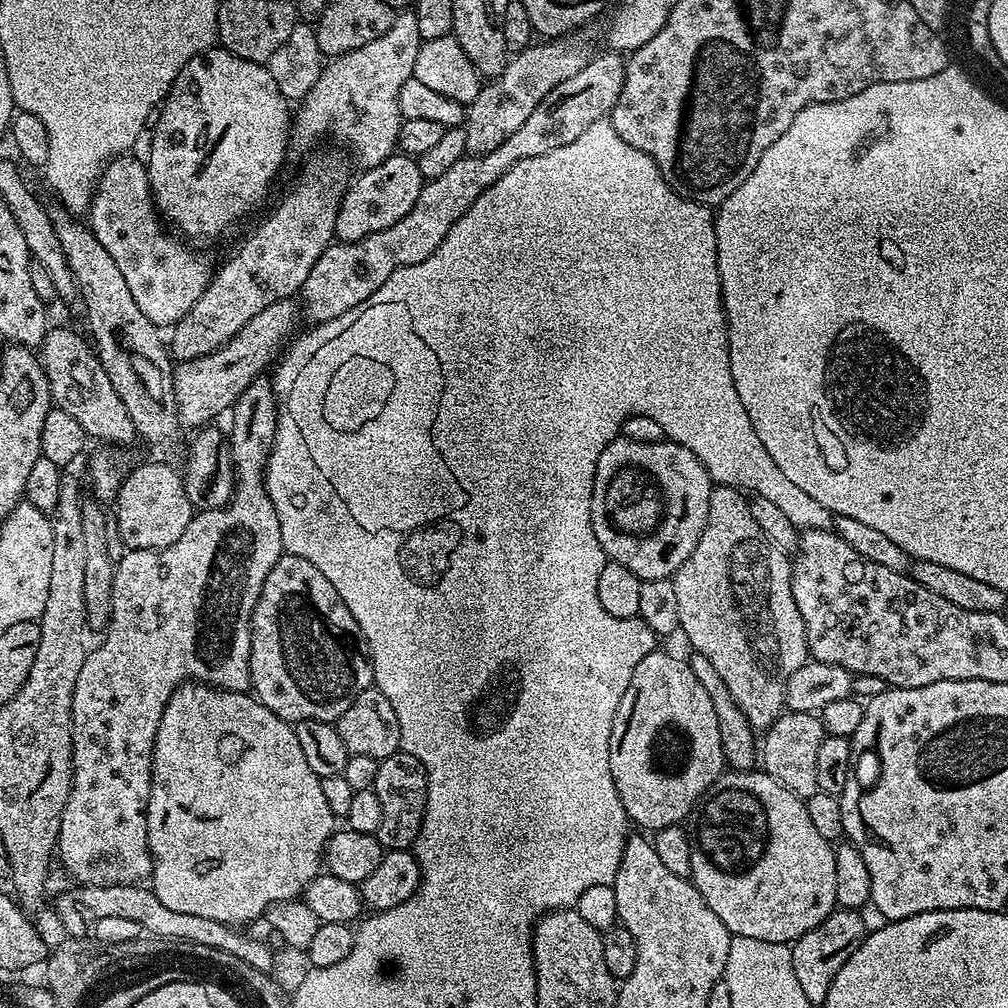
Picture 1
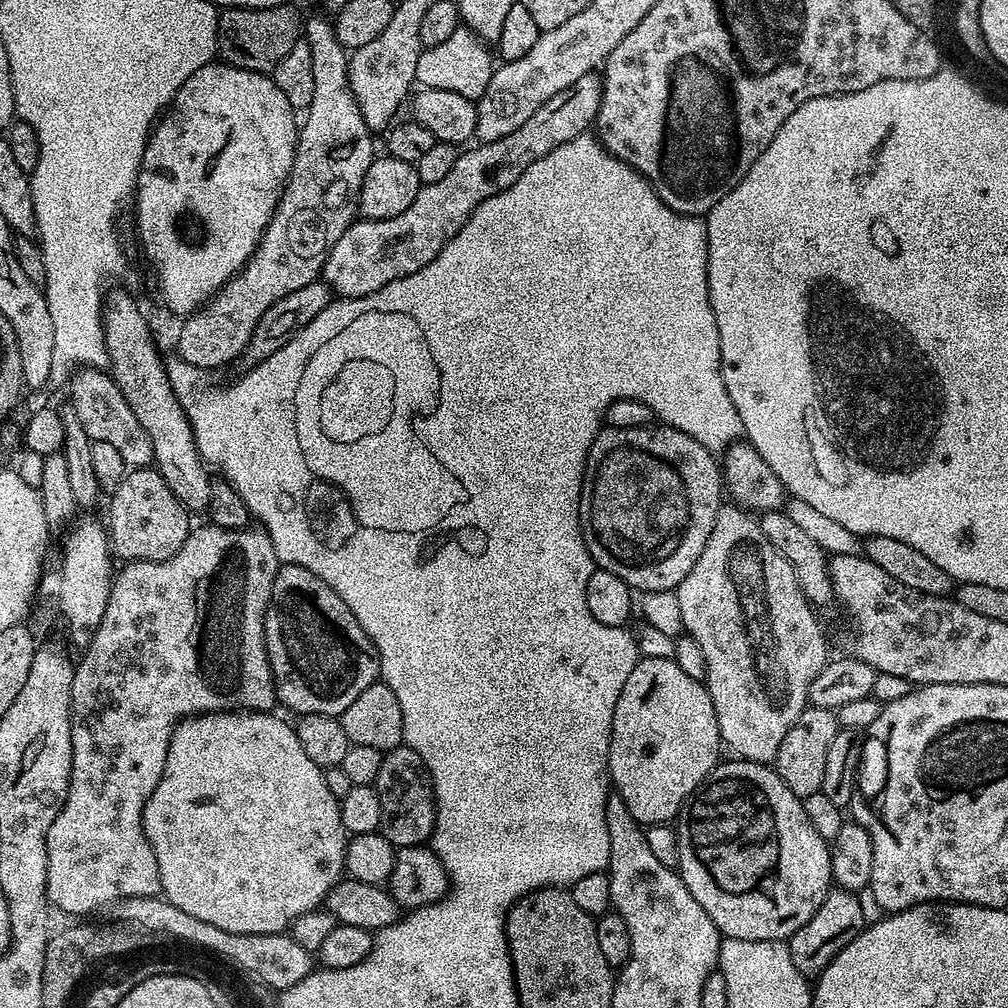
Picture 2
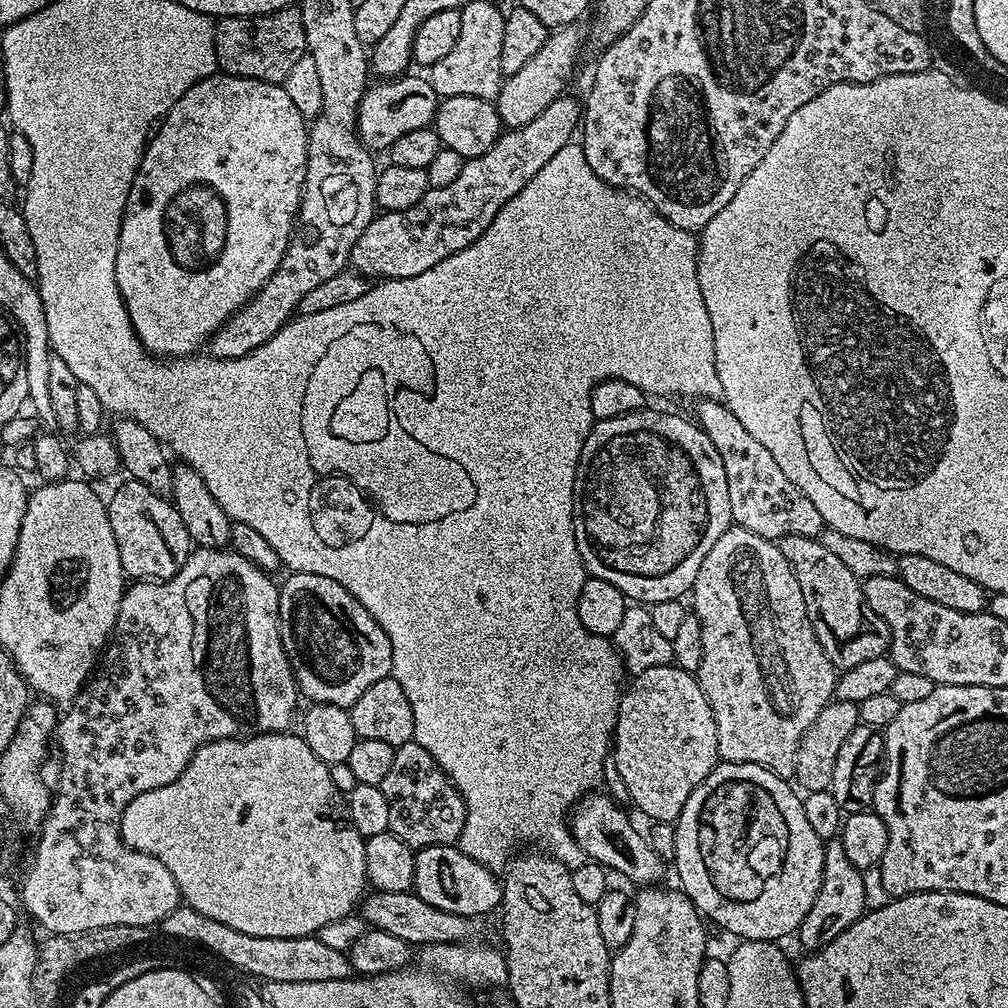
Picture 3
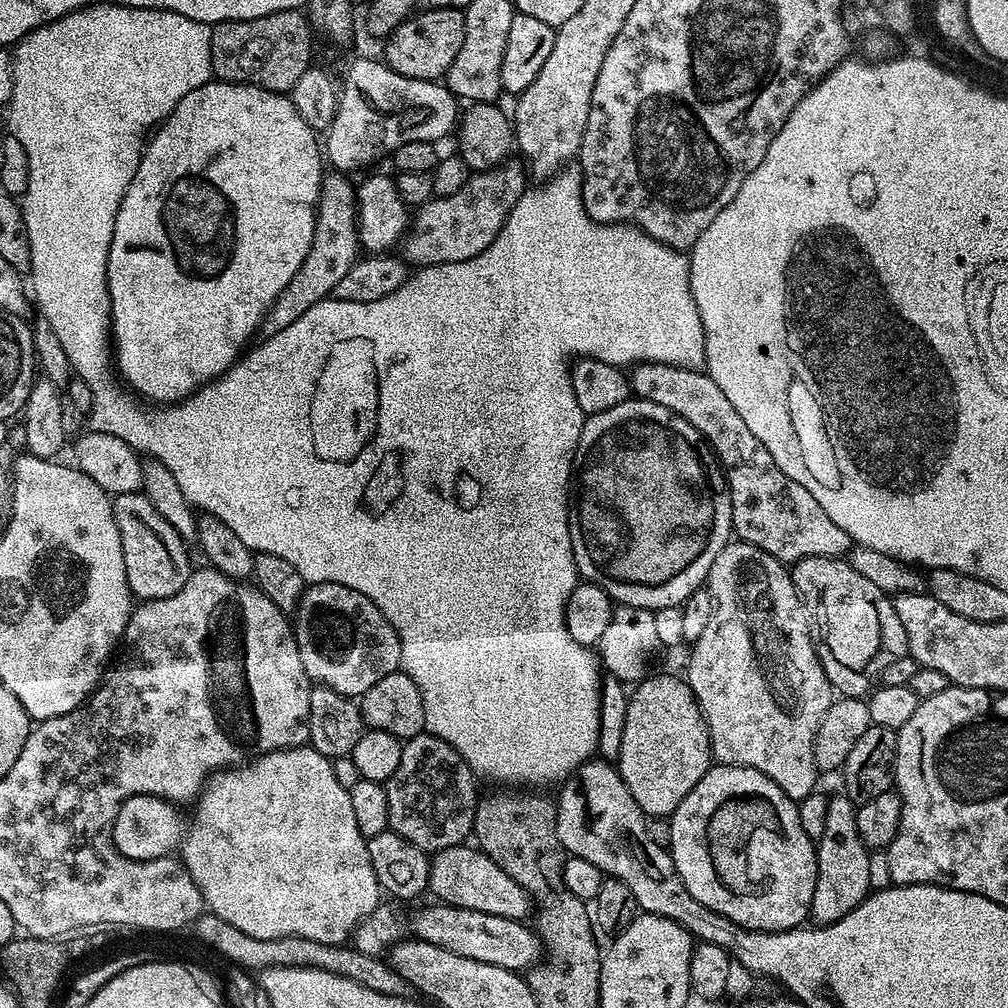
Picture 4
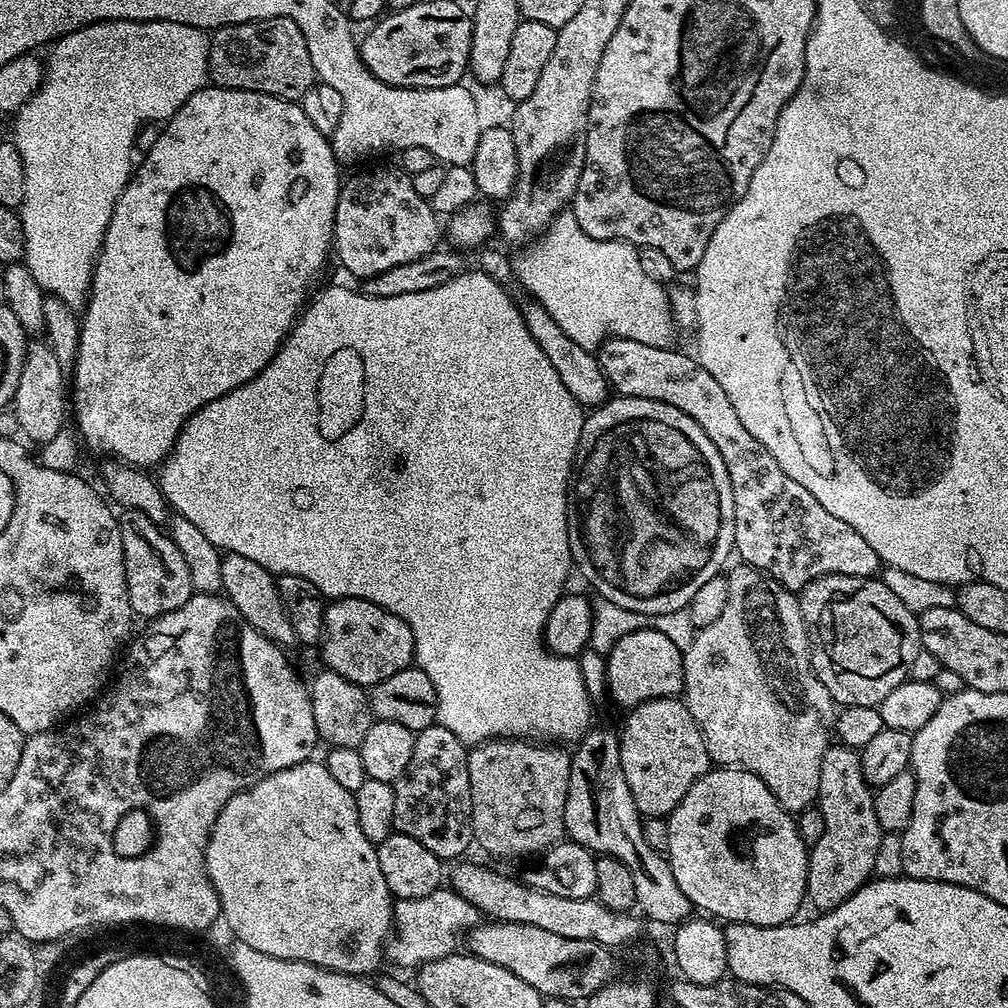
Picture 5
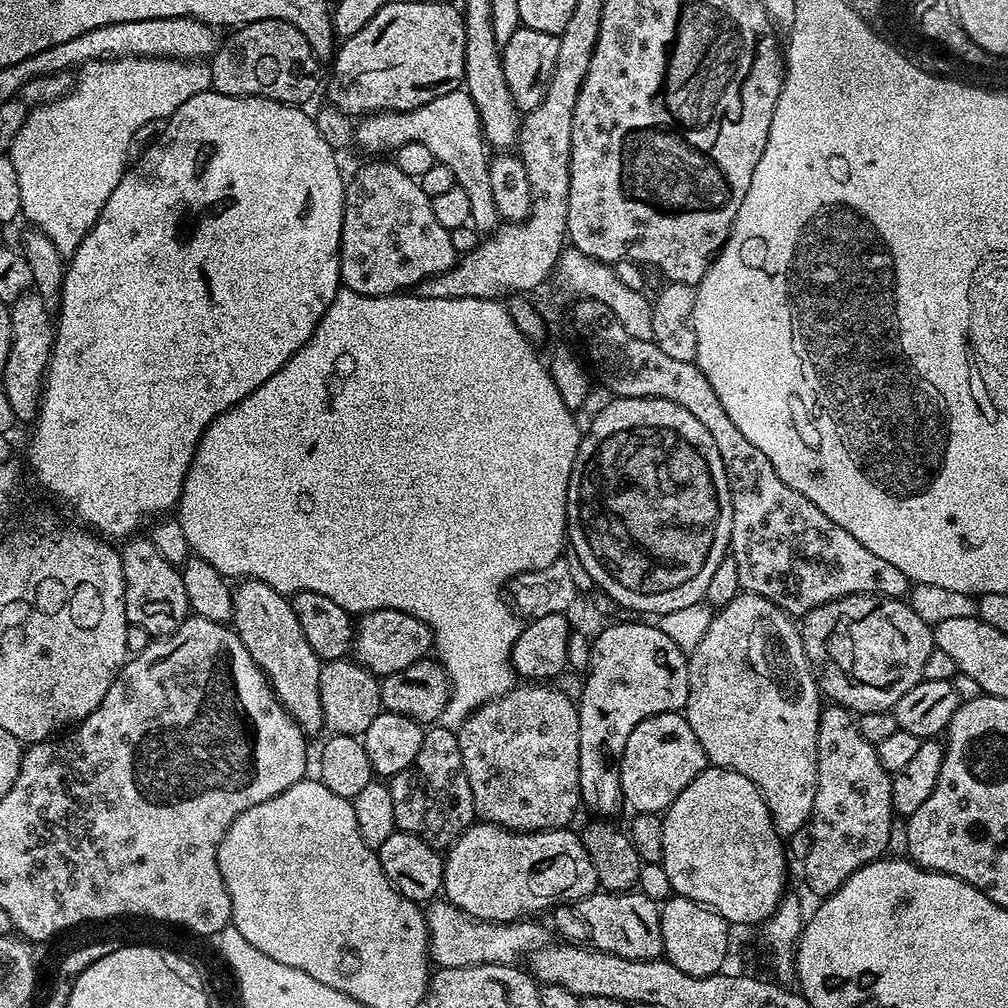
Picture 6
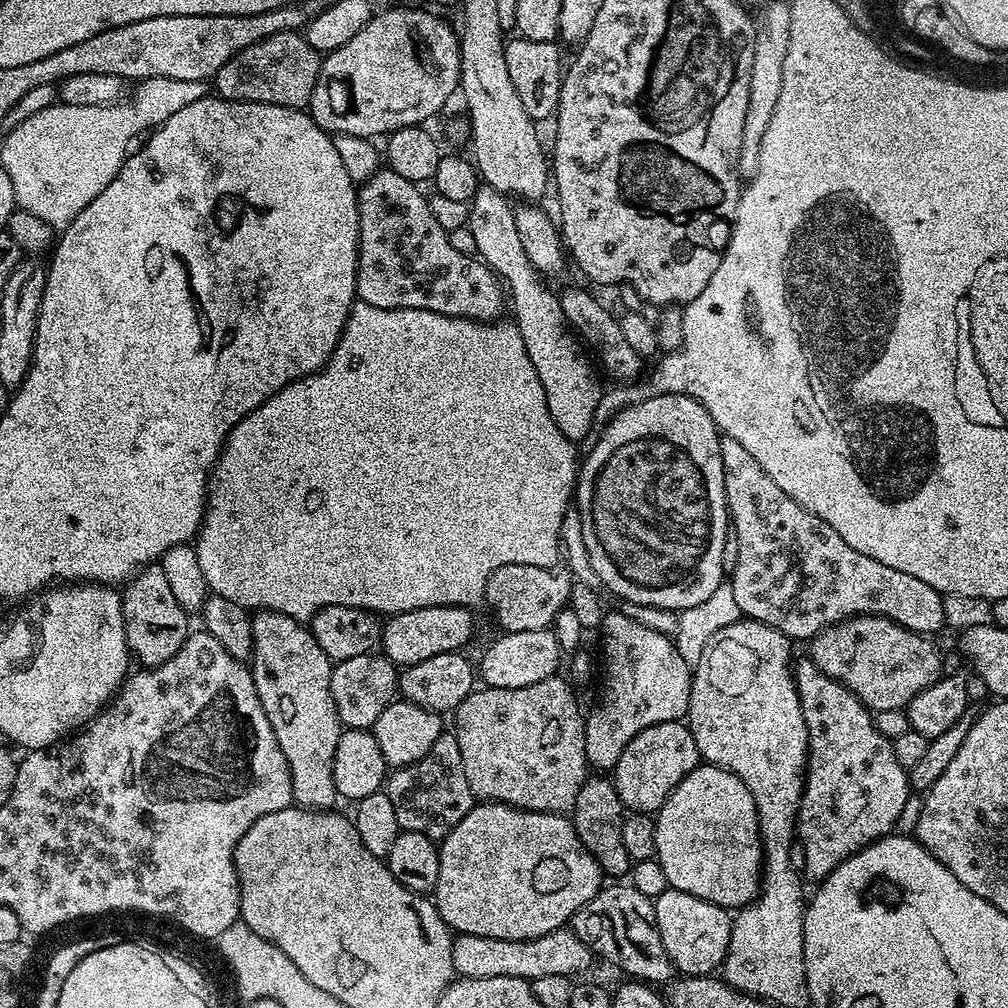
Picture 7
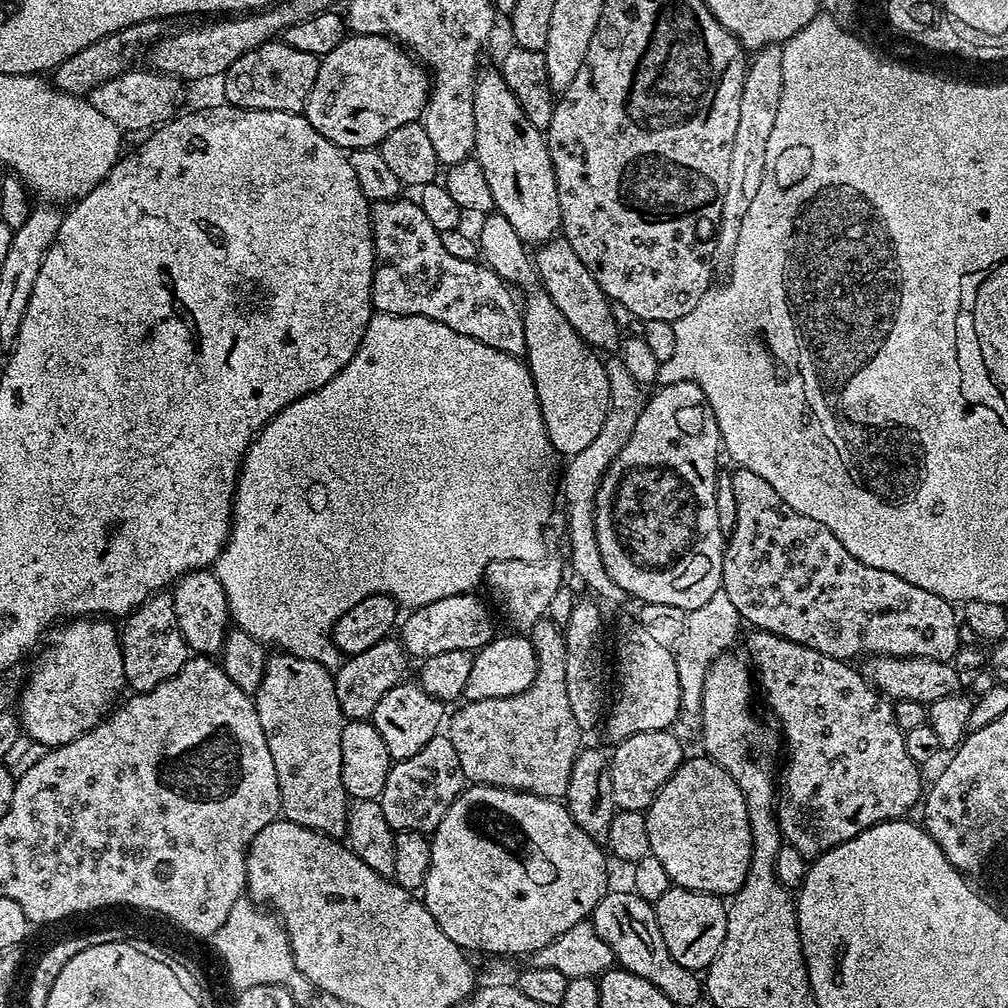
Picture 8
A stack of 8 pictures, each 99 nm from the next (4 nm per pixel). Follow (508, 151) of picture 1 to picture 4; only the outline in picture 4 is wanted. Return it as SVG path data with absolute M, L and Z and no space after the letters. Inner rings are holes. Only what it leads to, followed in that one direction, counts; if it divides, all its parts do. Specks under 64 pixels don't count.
M509 159L496 168L491 168L489 172L469 175L458 194L438 196L427 204L419 205L402 240L403 259L412 266L427 266L462 262L466 258L482 254L482 250L486 250L486 246L498 238L510 210L526 190L524 168L519 164L521 161L515 159Z

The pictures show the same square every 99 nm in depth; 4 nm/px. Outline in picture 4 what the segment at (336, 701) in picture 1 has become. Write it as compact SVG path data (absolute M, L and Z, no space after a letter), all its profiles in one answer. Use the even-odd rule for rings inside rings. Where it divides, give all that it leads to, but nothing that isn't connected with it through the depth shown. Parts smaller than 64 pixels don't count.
M308 584L296 603L291 625L298 642L298 654L302 654L302 666L306 666L306 674L313 685L359 698L378 682L378 678L386 678L386 674L400 668L400 639L394 626L390 626L382 610L378 610L366 594L358 594L358 590L350 590L341 584Z

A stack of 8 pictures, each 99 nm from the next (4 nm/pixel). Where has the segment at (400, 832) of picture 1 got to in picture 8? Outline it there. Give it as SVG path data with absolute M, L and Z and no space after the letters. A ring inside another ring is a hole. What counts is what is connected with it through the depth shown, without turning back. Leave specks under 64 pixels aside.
M438 734L430 738L430 742L426 742L418 754L393 763L379 802L393 832L431 834L436 831L438 822L446 818L446 810L450 810L454 798L458 798L465 787L466 781L462 765L458 763L458 754L454 751L454 742L450 742L446 734Z

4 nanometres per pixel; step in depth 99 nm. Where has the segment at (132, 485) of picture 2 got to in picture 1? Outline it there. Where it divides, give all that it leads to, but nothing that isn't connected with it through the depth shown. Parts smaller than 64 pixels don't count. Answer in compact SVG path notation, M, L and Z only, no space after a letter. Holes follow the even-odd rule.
M140 464L125 475L120 493L114 501L114 528L120 531L125 549L158 550L174 546L190 526L194 509L184 489L181 473L168 464Z

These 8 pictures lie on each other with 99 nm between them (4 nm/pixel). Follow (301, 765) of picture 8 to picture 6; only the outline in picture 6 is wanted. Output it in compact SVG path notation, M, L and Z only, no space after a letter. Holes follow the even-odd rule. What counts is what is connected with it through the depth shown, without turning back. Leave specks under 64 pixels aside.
M241 579L232 590L230 624L242 638L242 646L250 650L250 656L264 671L264 676L280 700L280 705L291 714L296 725L306 734L321 731L324 728L324 715L322 714L322 698L318 694L318 674L322 662L316 657L314 650L310 650L310 642L306 642L306 634L302 634L302 626L298 626L298 618L292 609L291 599L285 593L266 586L266 582Z

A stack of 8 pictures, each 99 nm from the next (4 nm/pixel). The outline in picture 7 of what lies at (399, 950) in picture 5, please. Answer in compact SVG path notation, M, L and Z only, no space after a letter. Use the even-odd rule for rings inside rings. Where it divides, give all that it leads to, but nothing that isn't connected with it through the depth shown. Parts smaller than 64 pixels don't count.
M571 927L556 928L550 934L542 934L537 940L503 940L502 938L478 938L477 936L457 935L452 941L452 971L457 977L470 978L522 978L529 982L549 974L562 974L576 978L579 972L584 972L594 961L594 953L578 938Z

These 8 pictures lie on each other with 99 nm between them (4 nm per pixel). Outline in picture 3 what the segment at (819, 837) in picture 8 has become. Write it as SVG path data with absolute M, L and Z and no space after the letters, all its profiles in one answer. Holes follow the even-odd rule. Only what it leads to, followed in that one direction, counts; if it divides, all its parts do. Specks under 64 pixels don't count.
M839 839L825 843L822 886L818 890L818 898L814 898L814 906L810 906L810 914L806 914L806 918L802 918L798 929L801 946L808 948L804 950L826 947L830 942L834 942L834 938L838 938L838 934L842 934L850 926L854 926L854 922L858 922L858 918L864 915L866 889L862 887L863 877L864 874L856 869L854 862L850 862L850 858L846 858Z

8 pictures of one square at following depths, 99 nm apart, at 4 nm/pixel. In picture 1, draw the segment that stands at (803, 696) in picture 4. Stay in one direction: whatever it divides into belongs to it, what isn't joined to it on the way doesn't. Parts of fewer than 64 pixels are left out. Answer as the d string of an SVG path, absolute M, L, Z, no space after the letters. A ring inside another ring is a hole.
M723 486L713 487L709 496L708 517L705 520L702 536L698 538L698 544L694 546L694 550L686 558L686 562L682 562L682 566L676 571L676 575L671 577L671 581L674 586L675 601L678 602L679 631L684 632L685 638L692 643L692 646L690 646L691 651L705 656L714 666L714 670L718 670L718 678L722 678L730 698L736 703L740 713L748 719L749 726L754 730L767 730L780 717L781 712L785 711L784 695L786 694L788 679L802 665L809 663L810 657L808 655L808 643L806 642L802 614L798 614L798 606L794 602L792 561L789 553L778 550L778 546L774 546L774 542L770 542L770 538L766 538L766 534L762 534L762 530L758 530L753 516L750 515L748 500L741 489Z

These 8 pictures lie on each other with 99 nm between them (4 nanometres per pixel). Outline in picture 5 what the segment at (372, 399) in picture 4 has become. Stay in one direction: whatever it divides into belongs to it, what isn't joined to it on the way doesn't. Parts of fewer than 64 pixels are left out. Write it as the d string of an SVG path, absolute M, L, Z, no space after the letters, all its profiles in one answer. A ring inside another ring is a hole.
M100 20L97 24L86 24L76 28L72 32L68 32L65 36L61 36L59 40L51 45L48 60L44 64L44 74L39 81L38 87L33 92L25 104L20 108L19 112L15 113L14 120L16 120L16 136L14 135L14 142L18 146L18 150L24 159L24 169L26 170L26 198L24 205L18 210L20 214L20 221L24 227L24 259L23 263L28 265L30 274L34 274L34 278L38 282L40 289L50 296L57 296L59 300L68 304L69 308L73 310L80 310L87 305L92 291L92 274L96 271L96 257L100 255L100 247L104 241L104 232L108 228L108 223L112 217L112 207L118 202L118 198L122 194L122 190L131 180L134 171L134 160L132 164L132 147L136 144L136 131L139 130L140 124L144 124L147 120L160 120L159 122L167 121L171 118L177 110L184 105L191 96L198 91L198 89L205 87L209 83L208 78L208 41L210 39L209 33L202 28L195 28L194 26L186 26L182 22L170 22L169 20ZM563 210L556 213L551 224L540 233L538 238L533 239L525 248L528 249L517 258L516 262L514 260L515 279L520 279L521 286L532 295L529 297L531 297L535 303L545 308L545 310L548 311L548 317L578 346L589 350L596 350L599 349L600 345L603 344L605 340L614 336L621 336L626 340L644 340L647 341L647 344L650 346L658 346L659 348L667 348L673 343L673 341L671 341L672 308L668 305L668 292L644 269L644 264L640 261L640 256L642 256L641 249L637 248L635 244L629 244L626 240L599 240L598 238L590 238L590 234L586 234L582 230L582 226L578 226L578 222L574 218L574 214L571 210ZM465 270L459 276L450 278L430 290L422 290L416 294L394 294L394 298L370 296L363 291L360 291L361 293L351 292L348 288L328 288L325 292L318 293L317 296L315 293L307 307L301 311L291 332L274 354L272 361L254 379L243 384L241 388L230 390L222 398L202 406L184 423L180 433L176 436L172 451L168 453L159 469L161 472L160 476L158 475L158 483L168 506L177 515L194 522L194 526L198 526L198 530L202 530L202 534L206 534L206 538L210 538L214 547L234 556L250 558L250 562L258 562L258 566L262 566L270 573L306 578L306 582L314 582L314 586L325 598L342 596L362 598L374 602L385 608L390 614L402 618L402 622L406 622L406 626L410 626L410 630L414 634L415 667L422 669L426 678L430 678L430 682L434 686L435 723L446 726L446 730L450 730L450 734L457 736L465 746L485 744L488 740L499 739L509 742L564 742L560 740L579 742L584 739L585 732L589 731L590 725L593 723L591 720L594 703L588 696L578 660L571 656L557 655L556 652L549 650L546 647L545 628L547 619L550 618L550 610L554 610L554 606L559 602L561 596L565 595L564 583L568 580L568 571L571 573L574 568L570 538L568 537L568 501L570 477L574 472L576 447L580 441L580 431L584 421L578 416L576 420L576 412L578 413L576 401L573 400L570 390L566 390L562 386L562 378L558 378L554 366L550 366L550 358L542 355L538 342L534 342L534 338L524 327L521 309L518 304L516 308L515 302L508 297L508 292L504 287L505 285L495 276L483 270L477 270L477 272Z

